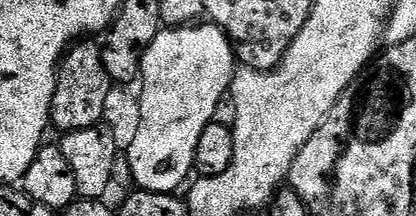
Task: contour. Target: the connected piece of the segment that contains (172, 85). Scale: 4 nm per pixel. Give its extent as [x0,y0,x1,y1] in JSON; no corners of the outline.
[126,22,238,190]

